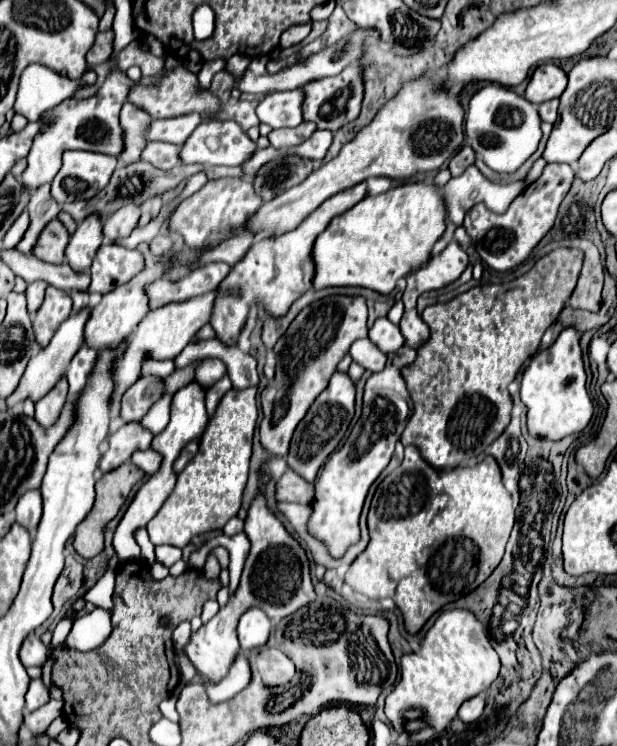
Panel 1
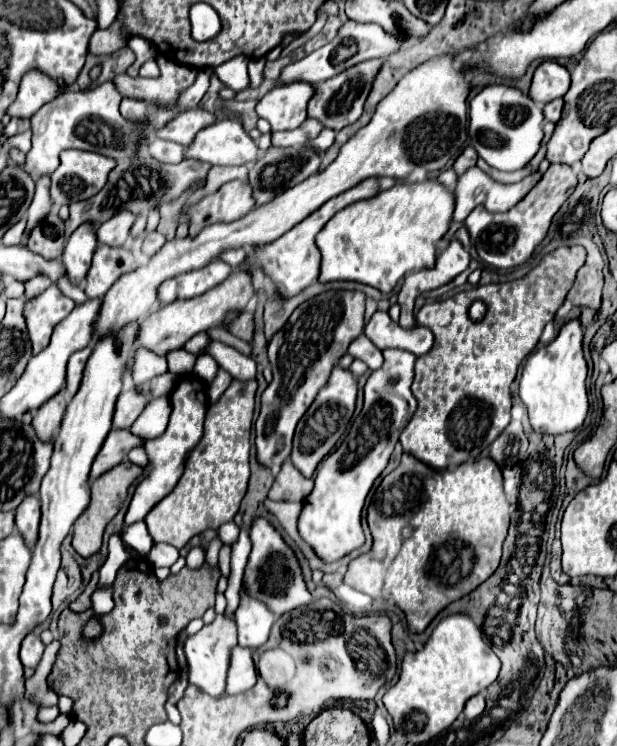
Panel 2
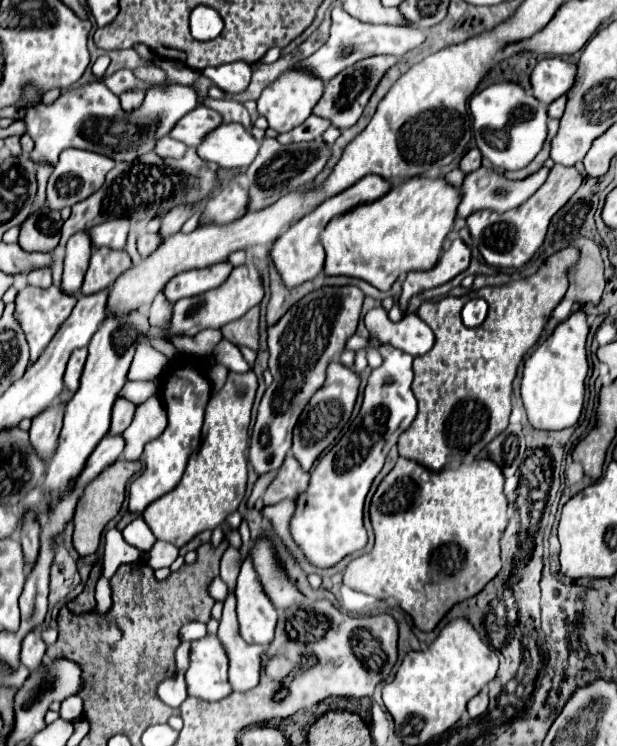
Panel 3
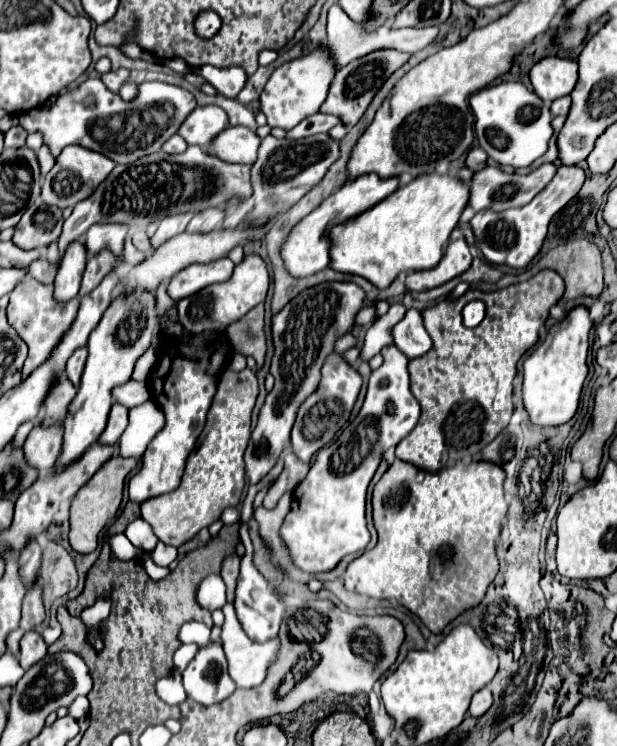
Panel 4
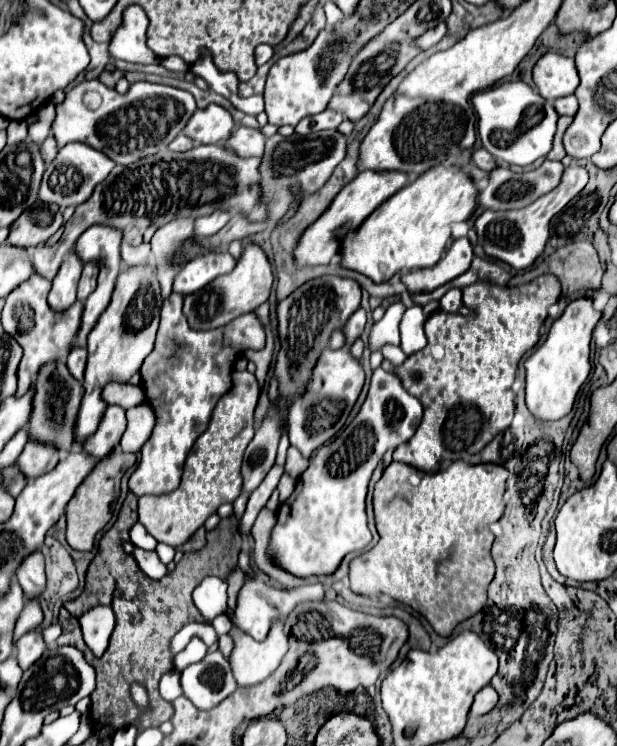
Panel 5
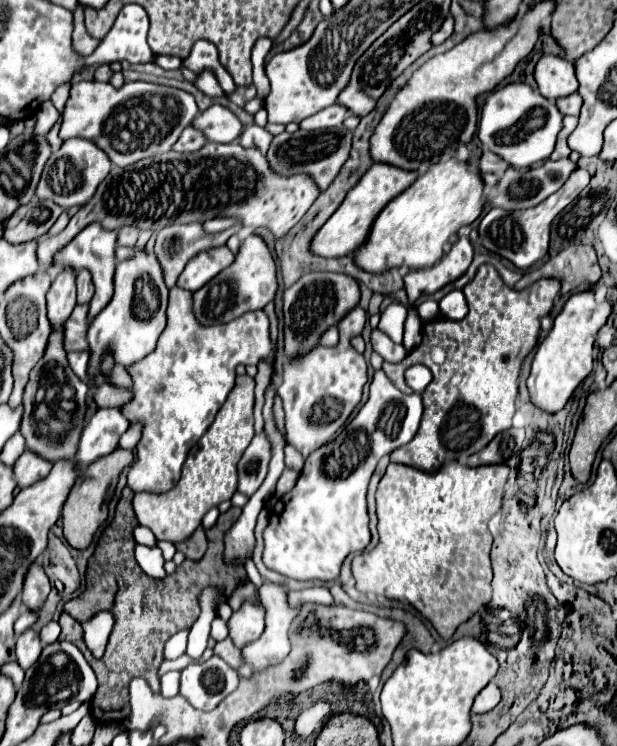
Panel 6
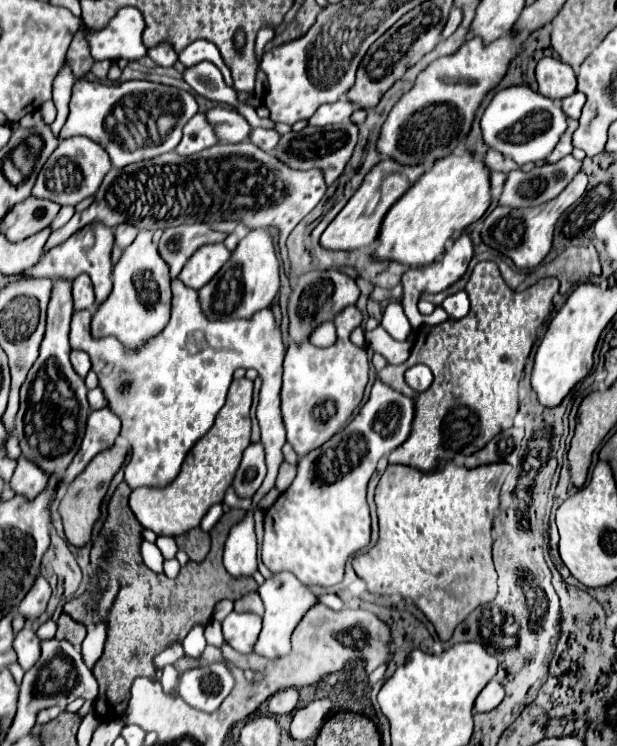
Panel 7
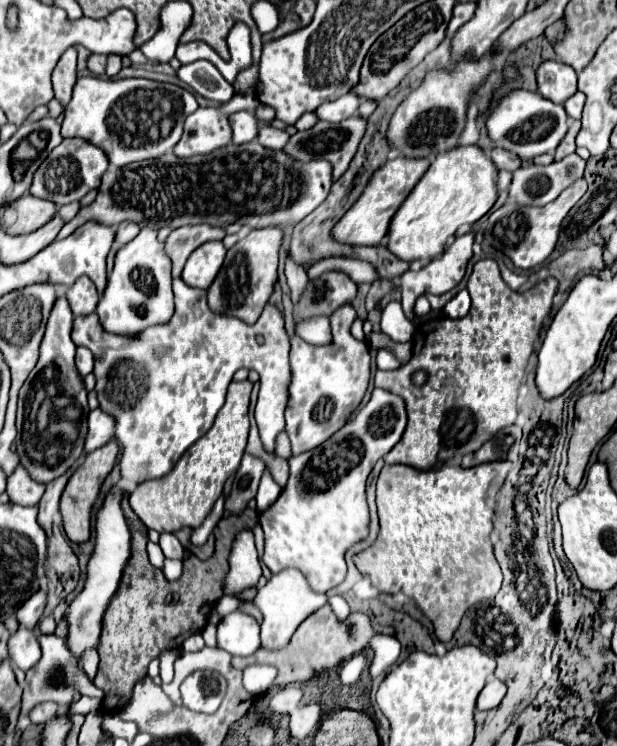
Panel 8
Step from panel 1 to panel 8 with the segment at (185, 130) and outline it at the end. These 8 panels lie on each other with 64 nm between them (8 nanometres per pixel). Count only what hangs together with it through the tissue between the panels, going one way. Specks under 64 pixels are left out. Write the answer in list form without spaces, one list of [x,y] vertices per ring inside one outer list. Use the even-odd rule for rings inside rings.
[[[242,110],[242,112],[236,112],[230,120],[232,120],[232,130],[234,130],[234,136],[232,136],[234,144],[252,142],[258,136],[260,124],[258,124],[258,118],[254,112]]]

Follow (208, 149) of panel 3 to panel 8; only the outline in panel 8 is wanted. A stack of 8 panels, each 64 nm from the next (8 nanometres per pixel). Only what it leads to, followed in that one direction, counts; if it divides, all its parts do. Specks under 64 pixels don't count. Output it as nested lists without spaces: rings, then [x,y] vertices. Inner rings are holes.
[[[272,126],[260,128],[260,134],[258,134],[258,142],[264,144],[266,148],[272,148],[272,150],[282,150],[288,140],[290,140],[290,134],[286,130],[278,130]]]

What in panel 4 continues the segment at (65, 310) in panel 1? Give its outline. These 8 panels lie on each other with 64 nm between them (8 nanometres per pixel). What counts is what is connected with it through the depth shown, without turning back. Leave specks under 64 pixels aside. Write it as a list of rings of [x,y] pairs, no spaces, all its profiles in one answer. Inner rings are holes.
[[[28,276],[24,282],[20,282],[10,292],[10,302],[6,306],[8,324],[12,324],[12,328],[18,332],[18,336],[28,346],[28,358],[26,358],[24,368],[22,368],[22,380],[26,380],[26,376],[30,376],[34,372],[34,368],[42,366],[50,358],[52,350],[60,344],[62,336],[68,332],[68,328],[76,320],[80,300],[74,298],[74,300],[70,300],[66,304],[58,304],[52,298],[52,288],[54,288],[52,284],[42,284],[42,282]]]

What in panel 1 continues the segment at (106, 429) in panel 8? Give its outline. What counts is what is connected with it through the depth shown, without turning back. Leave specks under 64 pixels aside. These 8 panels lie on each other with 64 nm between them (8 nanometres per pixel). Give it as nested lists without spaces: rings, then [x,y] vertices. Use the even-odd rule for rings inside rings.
[[[148,376],[148,378],[142,378],[136,384],[132,384],[120,400],[122,422],[126,422],[126,424],[138,422],[162,394],[164,394],[164,386],[162,386],[160,378],[156,378],[156,376]]]

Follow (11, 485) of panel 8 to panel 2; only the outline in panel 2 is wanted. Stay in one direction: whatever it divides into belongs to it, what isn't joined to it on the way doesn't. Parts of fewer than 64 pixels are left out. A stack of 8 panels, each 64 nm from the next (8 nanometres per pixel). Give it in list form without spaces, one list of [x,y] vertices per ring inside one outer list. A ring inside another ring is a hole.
[[[58,392],[54,398],[50,398],[40,410],[34,412],[34,420],[32,420],[32,428],[36,432],[36,436],[44,442],[54,440],[56,432],[60,430],[62,418],[64,418],[64,410],[66,410],[66,400],[64,400],[64,392]]]

